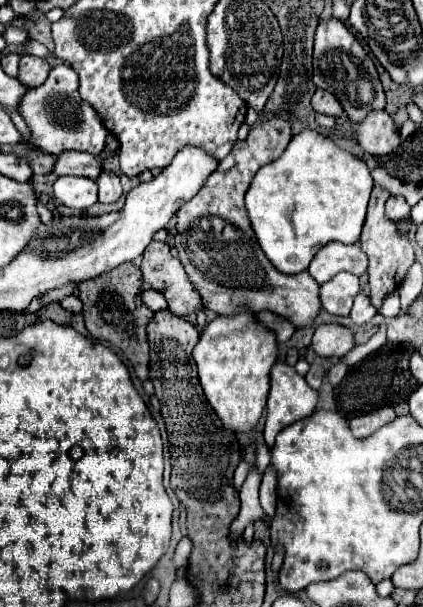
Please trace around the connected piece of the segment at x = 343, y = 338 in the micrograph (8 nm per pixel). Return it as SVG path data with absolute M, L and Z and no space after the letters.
M320 324L312 340L312 348L322 358L330 358L330 356L342 358L354 346L356 346L354 330L342 324Z

